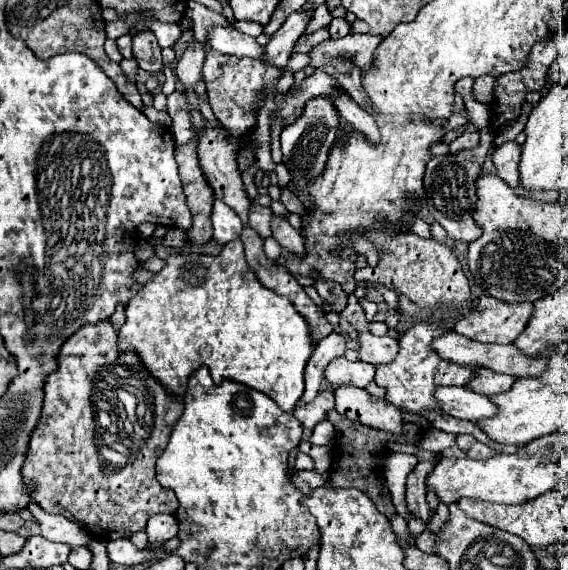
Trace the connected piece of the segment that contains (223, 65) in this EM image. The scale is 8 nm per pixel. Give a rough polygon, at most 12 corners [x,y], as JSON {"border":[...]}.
{"border":[[206,52],[202,78],[222,126],[248,134],[281,70]]}

